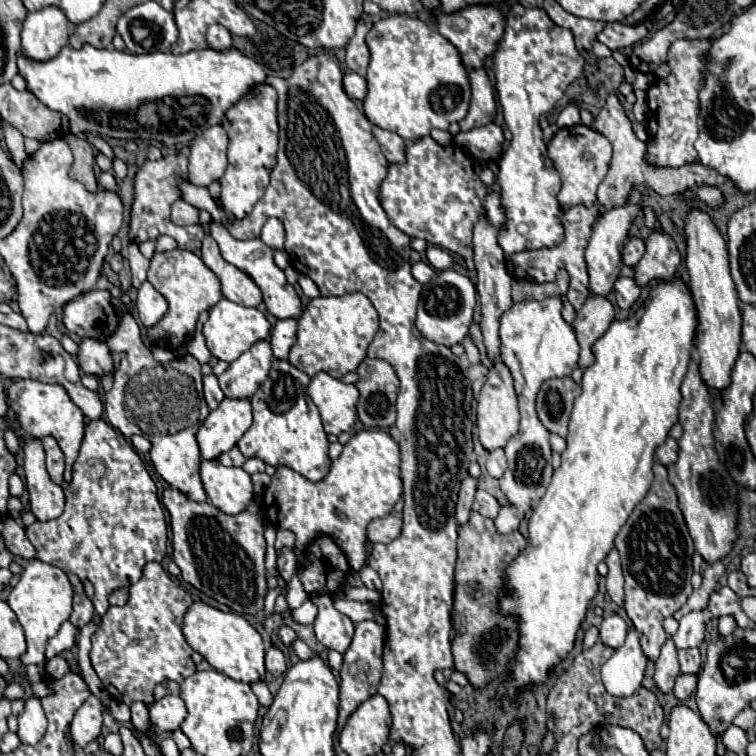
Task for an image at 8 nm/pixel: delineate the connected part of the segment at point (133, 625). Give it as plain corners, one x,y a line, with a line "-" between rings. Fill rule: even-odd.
146,562
142,570
142,578
130,586
130,596
124,606
110,606
108,612
102,616
100,626
92,634
92,650
90,662
96,670
104,690
118,702
132,704
132,702
152,702
152,694
156,684
164,680
184,682
186,676
196,672
196,664
192,662
192,648
184,640
182,634
182,618
184,612
192,606
192,598
186,590
182,590
162,568
160,562

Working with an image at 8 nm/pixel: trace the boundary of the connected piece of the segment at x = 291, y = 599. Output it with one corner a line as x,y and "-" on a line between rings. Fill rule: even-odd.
294,576
292,582
288,584
288,606
290,606
290,610
302,606
308,598
310,598
310,596
308,596
308,592
306,592
304,586
302,586
300,576

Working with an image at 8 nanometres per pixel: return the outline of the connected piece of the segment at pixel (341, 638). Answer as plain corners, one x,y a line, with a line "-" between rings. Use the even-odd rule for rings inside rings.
314,594
310,600
318,608
318,616
314,620
314,634
318,642
328,650
336,650
340,654
346,652
354,636
352,620
332,606
330,594

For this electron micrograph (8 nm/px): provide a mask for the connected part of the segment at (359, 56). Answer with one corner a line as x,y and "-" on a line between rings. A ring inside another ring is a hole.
360,22
360,24
356,26
356,32
354,32
352,40
350,40
348,46
346,46
346,66
348,66
352,72
360,74
360,76
366,74
368,64
370,64
370,52
368,52
366,40
364,40
364,36
368,34
368,30
370,30
370,24

